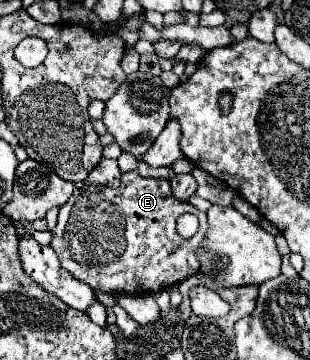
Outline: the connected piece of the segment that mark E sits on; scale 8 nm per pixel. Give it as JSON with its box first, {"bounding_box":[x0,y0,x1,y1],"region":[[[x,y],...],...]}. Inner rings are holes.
{"bounding_box":[50,172,206,294],"region":[[[128,172],[122,174],[122,184],[118,188],[96,184],[76,188],[70,200],[60,208],[58,224],[50,232],[50,246],[64,270],[76,280],[88,282],[92,288],[110,294],[148,294],[150,290],[180,284],[196,274],[200,266],[196,248],[204,240],[206,230],[206,212],[176,200],[168,180],[152,180],[142,178],[138,172]],[[186,212],[200,220],[198,232],[188,240],[176,232],[176,218]]]}

